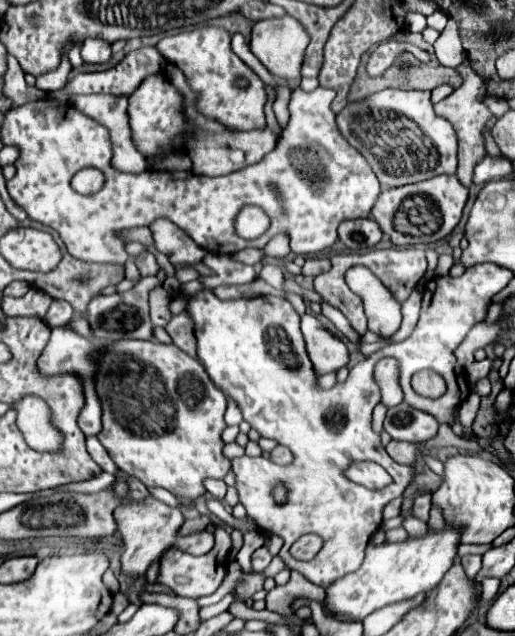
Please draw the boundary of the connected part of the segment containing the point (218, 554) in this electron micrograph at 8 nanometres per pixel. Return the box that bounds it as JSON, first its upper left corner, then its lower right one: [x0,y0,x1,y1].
[160,528,230,598]

